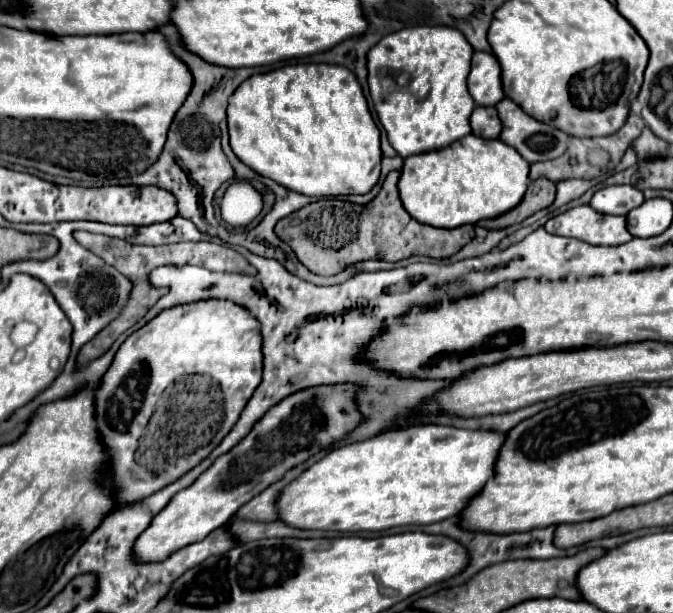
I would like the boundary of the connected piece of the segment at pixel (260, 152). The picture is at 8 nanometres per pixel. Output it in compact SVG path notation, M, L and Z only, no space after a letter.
M288 64L282 68L276 68L266 74L254 74L242 86L230 96L228 102L228 134L230 134L230 146L232 152L254 172L258 172L264 178L270 178L278 182L280 186L300 192L304 196L348 196L348 194L366 194L370 188L378 182L380 178L380 130L376 122L372 120L372 114L368 110L368 102L362 94L362 88L356 80L356 76L346 70L344 66L334 66L334 64Z

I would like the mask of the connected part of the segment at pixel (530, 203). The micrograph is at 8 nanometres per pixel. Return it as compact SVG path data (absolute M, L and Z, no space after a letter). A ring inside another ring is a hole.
M546 178L532 180L528 184L524 200L516 208L508 210L506 214L502 214L498 218L480 220L478 226L486 228L486 230L502 230L502 228L508 228L512 224L520 224L522 220L526 220L534 212L538 212L542 208L548 208L554 202L554 198L556 198L556 184L554 182L550 182Z

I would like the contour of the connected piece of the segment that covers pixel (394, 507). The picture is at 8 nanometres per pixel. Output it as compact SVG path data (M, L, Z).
M414 424L402 430L386 430L362 442L346 444L328 452L312 464L298 480L284 488L278 498L280 520L296 528L336 530L336 532L376 532L406 524L432 524L460 514L468 502L492 480L496 454L504 442L504 432L464 430L440 424Z

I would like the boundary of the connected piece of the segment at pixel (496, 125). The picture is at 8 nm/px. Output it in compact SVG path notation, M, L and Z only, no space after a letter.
M492 106L474 108L474 112L470 116L470 126L472 126L472 134L476 134L480 138L498 138L500 130L502 130L500 118Z

